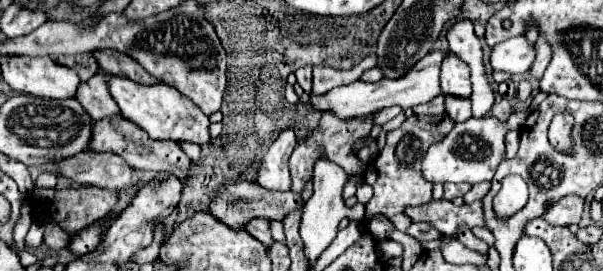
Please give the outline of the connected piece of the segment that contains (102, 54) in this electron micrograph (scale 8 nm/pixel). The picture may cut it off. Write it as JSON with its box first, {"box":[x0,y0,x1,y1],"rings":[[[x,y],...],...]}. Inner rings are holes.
{"box":[92,49,158,85],"rings":[[[96,49],[92,53],[100,65],[100,69],[104,69],[106,73],[112,73],[112,75],[124,75],[132,81],[138,81],[138,83],[144,83],[144,85],[152,85],[152,83],[158,83],[152,75],[146,73],[146,69],[142,69],[140,63],[136,63],[134,59],[130,59],[128,55],[120,53],[120,51],[114,51],[114,49]]]}

